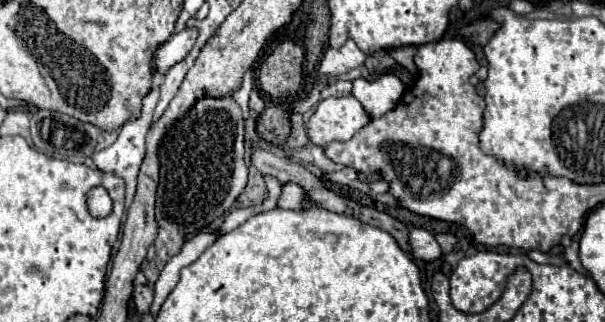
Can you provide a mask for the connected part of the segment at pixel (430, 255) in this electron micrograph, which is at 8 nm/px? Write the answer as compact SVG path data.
M422 228L410 230L410 250L416 258L422 258L426 262L432 262L442 256L442 250L440 250L434 234L428 230L422 230Z

